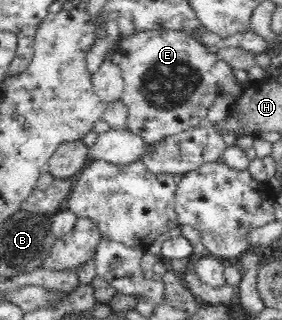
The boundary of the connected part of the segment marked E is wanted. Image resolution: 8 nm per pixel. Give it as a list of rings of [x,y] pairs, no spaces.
[[[179,31],[137,32],[121,40],[118,48],[111,53],[111,61],[122,72],[124,91],[120,101],[127,109],[126,129],[150,145],[178,132],[185,132],[206,121],[209,108],[219,94],[230,94],[234,100],[242,93],[245,84],[235,79],[230,64],[219,60],[215,53],[207,51],[207,46],[196,36],[185,36]]]

